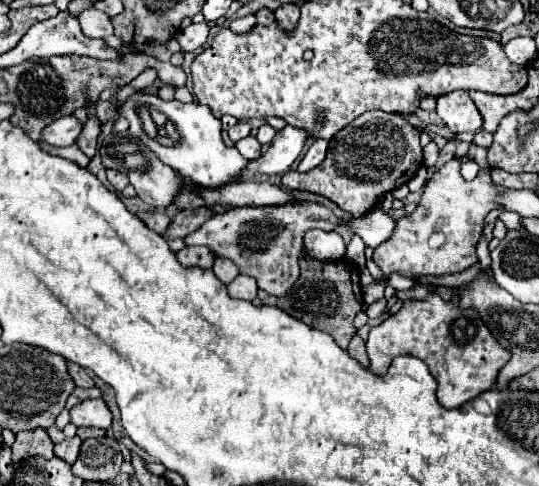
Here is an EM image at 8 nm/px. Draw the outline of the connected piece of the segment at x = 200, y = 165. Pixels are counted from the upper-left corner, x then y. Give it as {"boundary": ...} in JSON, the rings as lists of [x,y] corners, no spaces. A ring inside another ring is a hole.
{"boundary":[[[141,91],[133,93],[125,105],[121,105],[121,109],[117,111],[121,113],[125,119],[129,119],[131,127],[131,135],[139,137],[165,165],[169,165],[171,169],[175,169],[177,173],[181,173],[185,179],[189,179],[193,185],[199,185],[203,189],[219,189],[227,183],[239,181],[243,169],[247,167],[247,161],[239,155],[237,149],[229,149],[223,143],[221,137],[221,121],[217,117],[213,117],[213,113],[205,107],[205,105],[197,105],[193,103],[179,103],[179,101],[161,101],[155,95],[145,95]],[[139,107],[155,107],[157,111],[161,111],[169,121],[175,123],[181,141],[175,147],[165,147],[161,143],[157,143],[155,139],[147,137],[147,133],[143,131],[141,119],[139,119]]]}

